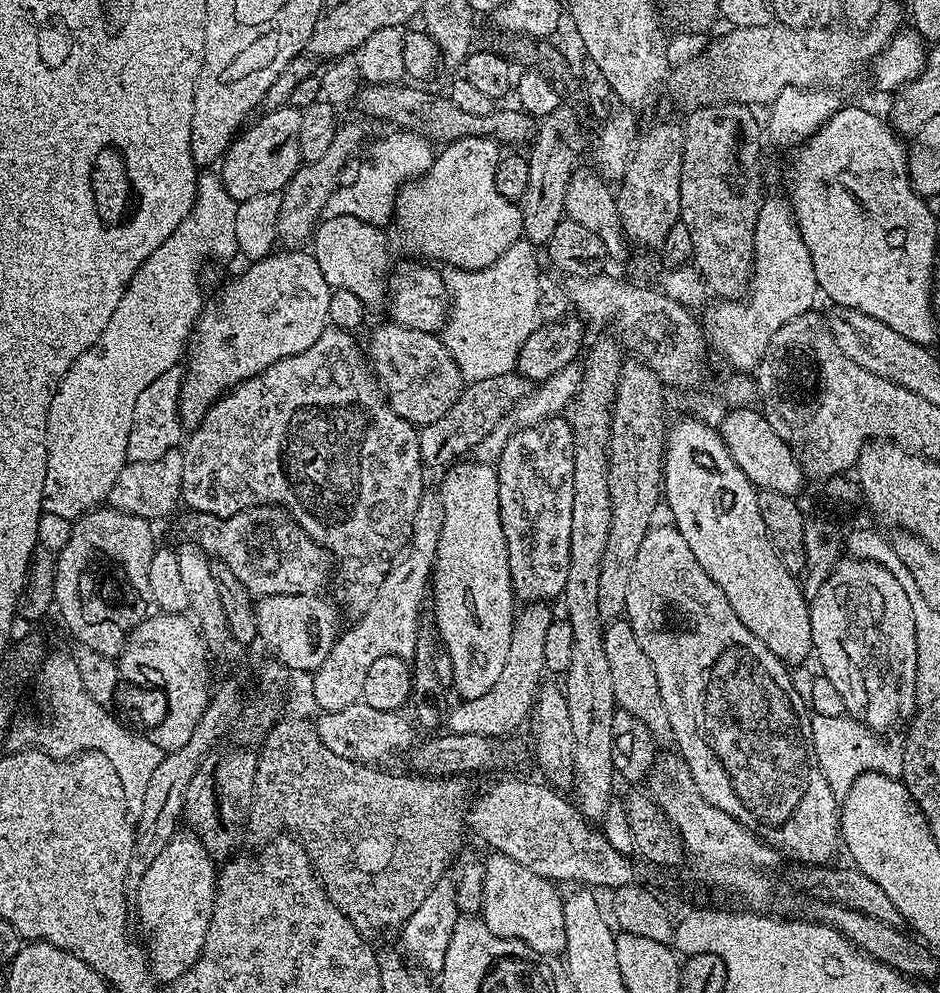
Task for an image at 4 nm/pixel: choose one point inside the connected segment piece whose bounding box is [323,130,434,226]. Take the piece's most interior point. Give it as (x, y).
(373, 197)

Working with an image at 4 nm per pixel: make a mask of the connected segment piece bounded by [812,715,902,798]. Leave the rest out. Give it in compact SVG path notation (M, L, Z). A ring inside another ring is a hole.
M847 715L838 718L812 716L812 745L818 758L818 766L822 774L826 774L826 782L830 782L830 790L836 793L837 797L843 798L863 772L875 770L892 774L901 767L902 760L897 749L895 752L890 745L883 744L880 740L883 739L867 724Z

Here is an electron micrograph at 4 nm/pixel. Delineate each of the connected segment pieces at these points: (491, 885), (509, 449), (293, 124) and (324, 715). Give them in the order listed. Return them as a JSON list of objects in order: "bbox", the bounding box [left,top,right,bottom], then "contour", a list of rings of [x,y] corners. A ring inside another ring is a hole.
[{"bbox":[484,854,566,953],"contour":[[[499,854],[489,857],[484,860],[484,923],[503,940],[521,940],[539,952],[563,953],[566,946],[566,918],[564,900],[556,893],[557,885],[534,874],[534,870],[526,870],[526,866],[514,862],[514,858]]]},{"bbox":[494,418,576,602],"contour":[[[556,418],[547,424],[529,426],[514,433],[494,464],[512,589],[520,602],[536,602],[544,598],[540,596],[559,597],[568,573],[576,443],[567,419]]]},{"bbox":[218,106,302,202],"contour":[[[291,106],[265,111],[261,120],[253,119],[228,145],[218,175],[237,202],[254,198],[254,194],[281,193],[294,177],[302,165],[298,144],[300,113],[301,109]]]},{"bbox":[314,702,413,766],"contour":[[[361,702],[346,706],[346,710],[320,712],[314,727],[326,750],[334,750],[334,754],[358,764],[384,766],[391,756],[406,751],[412,744],[413,725],[408,725],[400,715],[399,711],[374,710],[374,706]]]}]

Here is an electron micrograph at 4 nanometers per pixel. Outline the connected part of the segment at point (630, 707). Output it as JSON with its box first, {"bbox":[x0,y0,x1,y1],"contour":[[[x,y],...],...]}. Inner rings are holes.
{"bbox":[604,618,673,745],"contour":[[[626,618],[611,621],[605,627],[604,649],[606,658],[610,661],[610,679],[614,686],[617,705],[623,711],[634,714],[634,718],[642,718],[642,722],[646,722],[650,734],[656,739],[657,745],[671,745],[673,738],[670,714],[666,714],[666,702],[662,702],[662,690],[658,690],[654,666],[650,666],[650,658],[646,658],[646,650],[642,650],[642,642],[638,642],[638,634],[634,634]]]}

